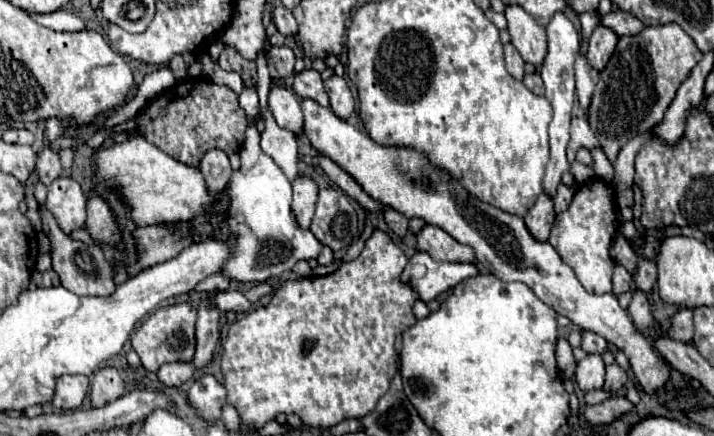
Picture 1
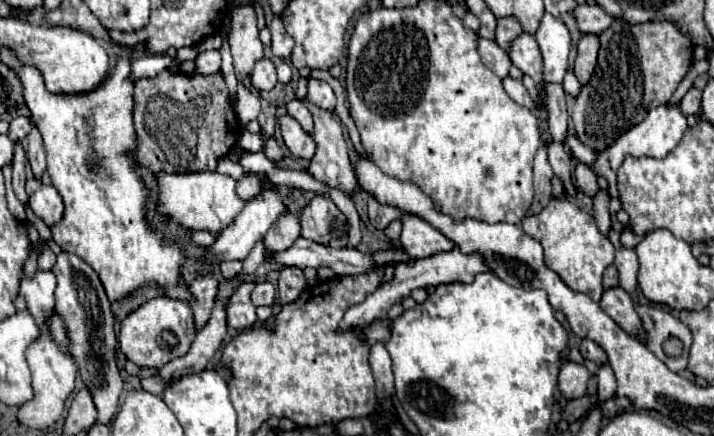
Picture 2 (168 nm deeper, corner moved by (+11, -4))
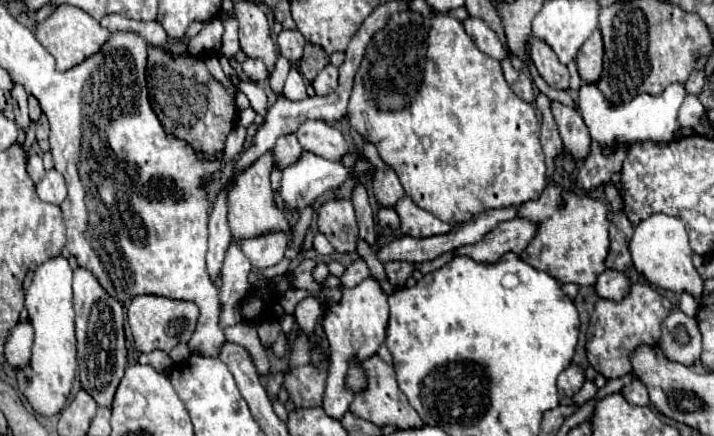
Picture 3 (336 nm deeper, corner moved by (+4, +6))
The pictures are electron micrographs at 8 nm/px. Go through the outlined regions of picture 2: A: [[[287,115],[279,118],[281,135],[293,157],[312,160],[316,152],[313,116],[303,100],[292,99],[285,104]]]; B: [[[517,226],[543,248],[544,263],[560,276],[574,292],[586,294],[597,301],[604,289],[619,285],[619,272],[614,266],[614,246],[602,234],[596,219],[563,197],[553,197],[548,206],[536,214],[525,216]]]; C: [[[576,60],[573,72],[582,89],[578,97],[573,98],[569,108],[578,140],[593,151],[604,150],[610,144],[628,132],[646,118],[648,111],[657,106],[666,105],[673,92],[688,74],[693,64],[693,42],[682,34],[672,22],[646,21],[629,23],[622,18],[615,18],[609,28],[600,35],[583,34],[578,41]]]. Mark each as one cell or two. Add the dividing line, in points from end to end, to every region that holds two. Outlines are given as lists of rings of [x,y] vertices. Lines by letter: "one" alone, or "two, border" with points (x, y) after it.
A: two, border (287, 115), (291, 115), (305, 130), (313, 133)
B: two, border (613, 263), (610, 263), (602, 272), (602, 286), (604, 288)
C: two, border (599, 35), (599, 48), (594, 69), (589, 79), (582, 85)

